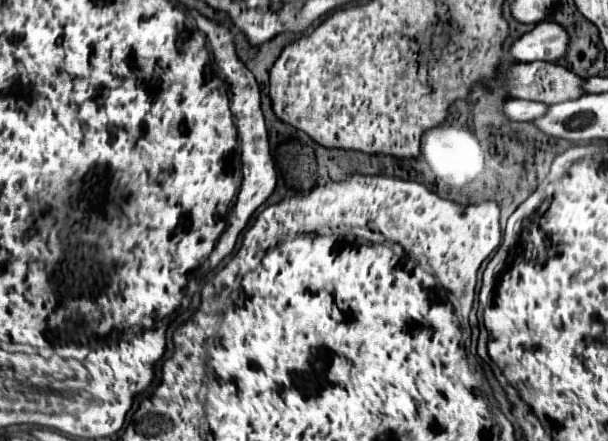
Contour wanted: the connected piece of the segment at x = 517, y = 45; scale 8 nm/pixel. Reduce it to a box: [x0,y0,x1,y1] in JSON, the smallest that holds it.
[509,21,569,63]

